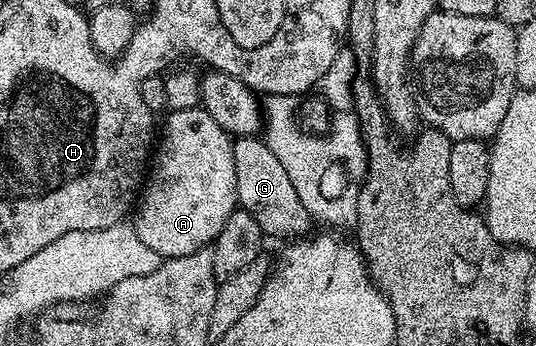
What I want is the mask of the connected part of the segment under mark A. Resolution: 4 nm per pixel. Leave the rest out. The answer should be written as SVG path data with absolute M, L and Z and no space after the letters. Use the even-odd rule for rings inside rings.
M202 106L177 110L167 117L134 213L135 220L133 216L137 238L161 258L188 256L208 247L221 226L225 226L225 218L237 210L232 137Z

